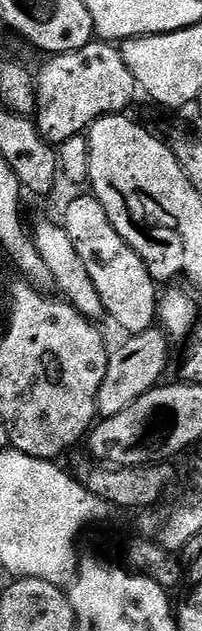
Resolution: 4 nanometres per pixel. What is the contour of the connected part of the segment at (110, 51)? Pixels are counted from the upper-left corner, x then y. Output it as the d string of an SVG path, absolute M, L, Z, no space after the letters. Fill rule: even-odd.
M93 42L82 46L82 50L61 52L45 60L48 61L41 66L40 72L38 68L35 73L36 114L34 123L41 138L50 145L59 146L62 142L66 142L66 138L85 135L88 128L98 118L127 113L132 99L138 96L134 74L130 74L130 66L126 66L115 43Z

